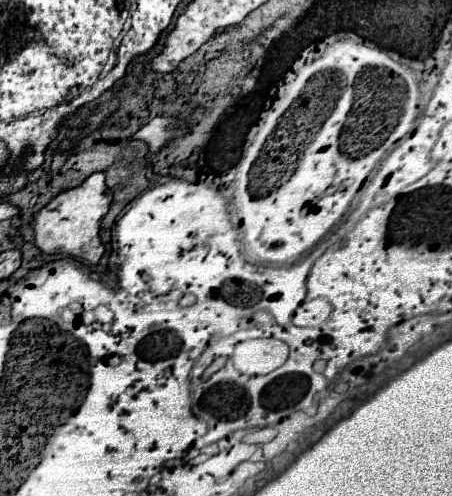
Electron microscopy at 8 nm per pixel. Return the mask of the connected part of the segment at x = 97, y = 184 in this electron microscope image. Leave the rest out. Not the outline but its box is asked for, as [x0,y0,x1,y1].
[35,174,111,264]

